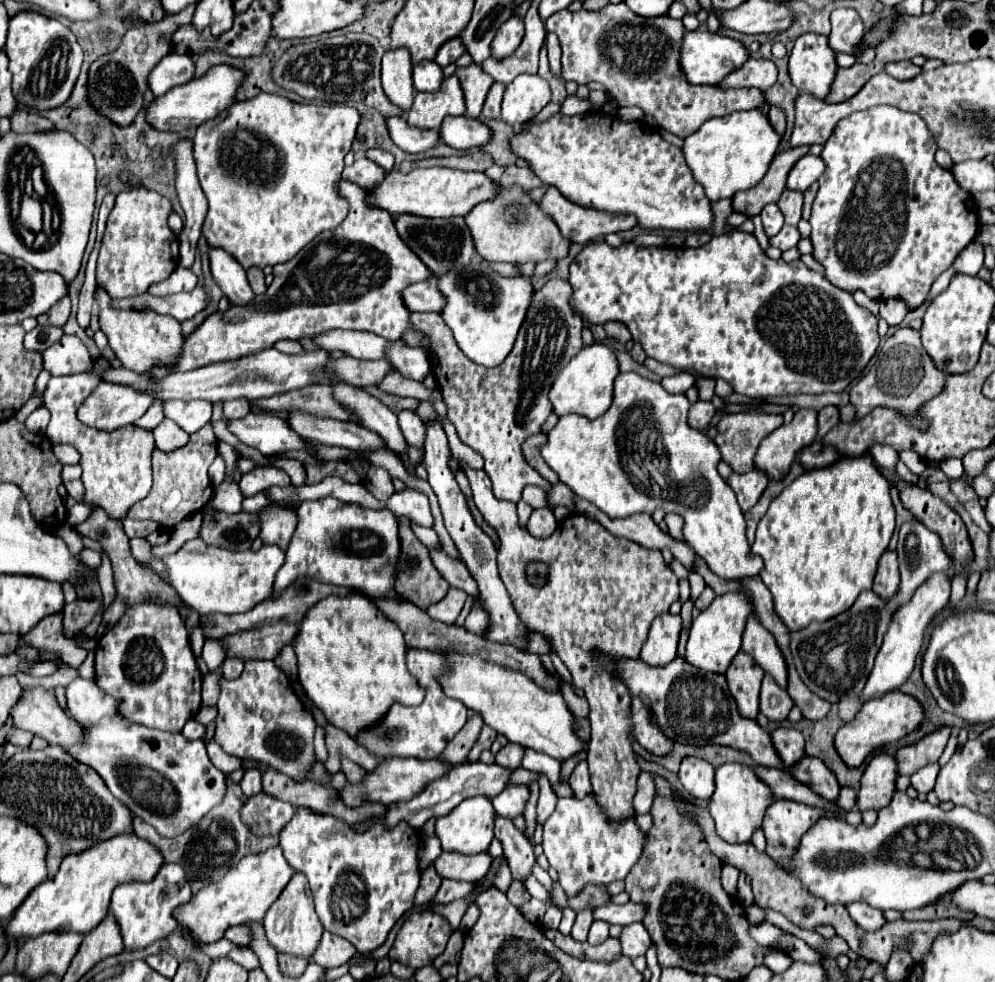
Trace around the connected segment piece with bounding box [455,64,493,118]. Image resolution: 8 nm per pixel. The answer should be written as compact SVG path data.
M471 64L467 68L457 68L455 76L459 78L461 82L461 88L463 88L463 94L465 94L465 116L469 118L477 118L481 114L481 108L483 108L483 102L485 102L485 96L493 84L493 78L489 74L485 74L481 70L481 66L477 64Z

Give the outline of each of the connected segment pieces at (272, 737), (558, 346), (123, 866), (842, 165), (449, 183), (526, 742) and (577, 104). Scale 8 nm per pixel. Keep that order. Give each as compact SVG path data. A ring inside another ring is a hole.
M247 660L243 676L237 680L221 680L217 708L215 740L227 754L257 760L295 780L307 778L307 770L315 762L313 732L317 722L313 714L303 708L289 678L273 660ZM247 706L253 710L247 712Z
M551 278L541 290L533 292L533 300L529 304L529 312L519 328L517 342L509 356L497 366L497 368L481 368L481 364L473 364L461 348L457 348L457 342L453 340L453 332L445 328L445 322L441 320L439 312L419 312L411 316L413 330L403 334L403 340L409 346L419 346L419 334L427 334L431 338L431 364L433 364L433 376L437 380L437 386L445 398L447 404L447 418L453 422L457 428L457 434L463 444L471 446L475 452L479 452L485 458L485 472L489 474L493 482L493 492L501 500L511 500L519 502L521 492L525 486L545 486L545 492L551 490L551 484L535 470L525 464L525 456L521 456L521 444L535 432L541 432L545 420L549 414L553 414L553 406L549 404L549 388L553 386L553 380L557 378L557 372L565 368L565 364L583 348L581 340L581 328L583 320L573 312L569 300L571 300L573 290L569 288L567 280L561 278Z
M135 834L115 836L93 848L67 856L53 880L39 884L17 908L13 918L5 924L5 934L17 942L37 938L45 932L71 930L77 934L91 932L107 914L109 898L115 886L127 882L149 882L161 868L163 858L157 848Z
M873 106L869 110L863 112L853 112L851 116L847 116L845 120L841 120L833 132L833 136L827 140L825 150L821 152L821 158L825 160L825 172L819 178L819 190L813 202L813 212L809 218L809 224L813 228L811 232L811 242L813 242L813 256L817 262L821 262L825 266L825 278L835 284L837 288L843 288L847 292L853 292L857 288L861 288L869 298L877 298L877 300L887 300L887 298L903 298L909 308L917 308L923 304L931 284L937 280L937 276L947 270L953 260L957 258L957 254L977 236L979 230L979 216L977 216L977 206L975 200L969 192L965 192L963 188L959 188L957 180L953 180L953 174L945 168L941 168L935 162L935 150L937 144L933 140L933 136L929 134L925 122L913 114L913 112L903 112L895 106Z
M419 168L411 170L409 174L403 174L393 170L375 190L371 190L369 204L385 208L393 216L409 212L427 218L451 218L451 216L465 216L479 202L493 200L497 188L501 188L501 184L491 180L485 172L463 172L455 168Z
M445 654L445 658L451 664L451 674L439 678L445 694L461 700L467 708L481 712L485 724L499 734L505 734L509 742L545 752L555 760L567 760L583 750L581 740L573 732L573 714L567 708L561 692L549 692L537 686L525 674L499 664L483 662L479 656Z
M567 96L567 98L561 102L559 114L577 116L577 114L585 114L585 112L589 112L589 110L599 110L599 108L601 108L601 106L589 104L589 100L579 100L577 96Z

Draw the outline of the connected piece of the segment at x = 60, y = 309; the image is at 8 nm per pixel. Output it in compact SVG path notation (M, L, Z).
M65 296L49 312L41 314L37 318L37 322L39 322L39 326L59 326L61 328L69 320L69 312L71 312L71 300L69 300L69 296Z

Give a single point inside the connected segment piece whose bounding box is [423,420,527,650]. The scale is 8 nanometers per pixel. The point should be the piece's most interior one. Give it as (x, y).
(476, 548)

